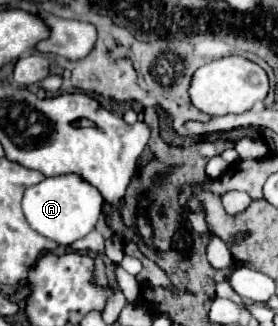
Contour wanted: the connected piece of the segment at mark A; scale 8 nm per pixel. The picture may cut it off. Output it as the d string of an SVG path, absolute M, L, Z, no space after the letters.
M62 174L44 178L40 184L26 188L22 198L22 212L28 224L42 236L54 240L60 246L70 246L72 242L84 238L88 232L94 230L98 216L102 212L104 198L102 194L82 180L78 174Z

